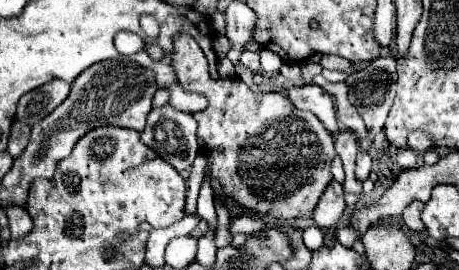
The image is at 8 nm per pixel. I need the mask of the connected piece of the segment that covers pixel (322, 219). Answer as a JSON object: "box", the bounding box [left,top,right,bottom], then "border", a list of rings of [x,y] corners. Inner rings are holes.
{"box":[313,181,345,229],"border":[[[331,181],[313,211],[313,221],[321,229],[333,229],[337,225],[339,217],[343,215],[343,209],[345,209],[343,185],[337,181]]]}

